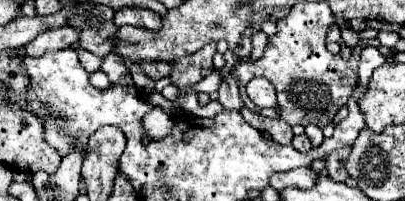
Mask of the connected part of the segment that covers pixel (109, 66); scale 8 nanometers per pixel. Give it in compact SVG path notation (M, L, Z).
M106 55L104 57L104 63L102 63L102 71L108 75L110 83L116 83L120 81L122 75L130 75L129 71L126 70L126 65L118 59L118 55Z

